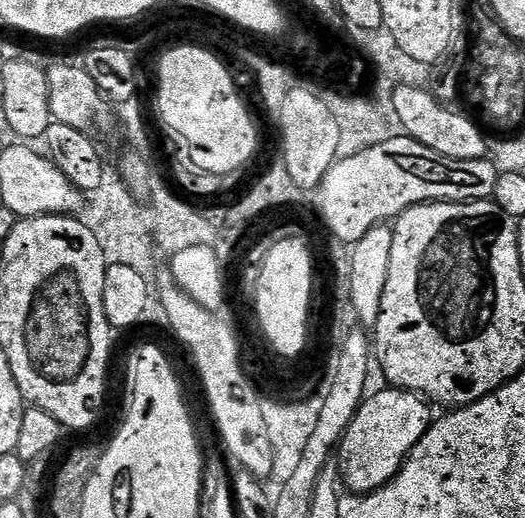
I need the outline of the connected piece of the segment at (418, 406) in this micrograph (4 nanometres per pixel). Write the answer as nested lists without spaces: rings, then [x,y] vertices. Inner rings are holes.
[[[392,385],[384,389],[386,391],[377,391],[374,395],[372,392],[362,402],[351,425],[347,425],[335,457],[339,464],[340,482],[346,488],[349,486],[350,492],[359,495],[367,495],[390,483],[401,472],[405,458],[435,421],[434,408],[416,391],[405,391]]]

